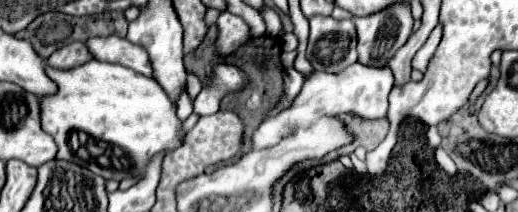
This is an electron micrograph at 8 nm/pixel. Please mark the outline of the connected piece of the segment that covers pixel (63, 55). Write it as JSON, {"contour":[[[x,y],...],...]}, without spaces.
{"contour":[[[74,42],[68,46],[62,46],[58,52],[54,52],[46,62],[48,66],[56,68],[56,70],[72,70],[76,66],[82,66],[86,62],[90,62],[94,56],[90,54],[90,50],[86,48],[86,44],[82,42]]]}

